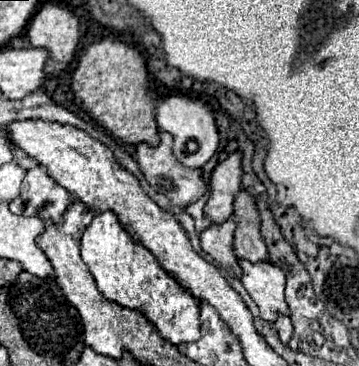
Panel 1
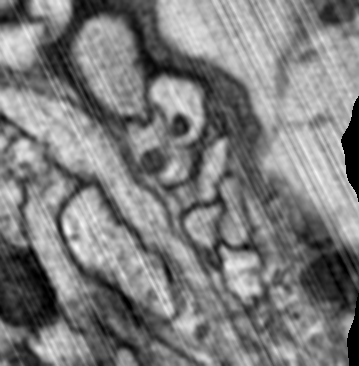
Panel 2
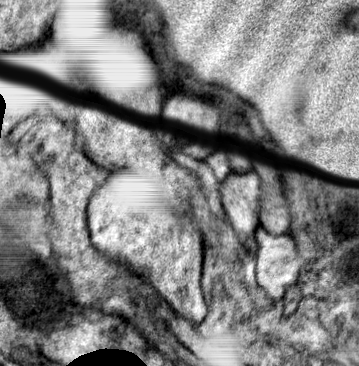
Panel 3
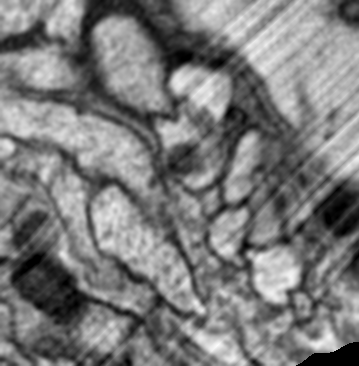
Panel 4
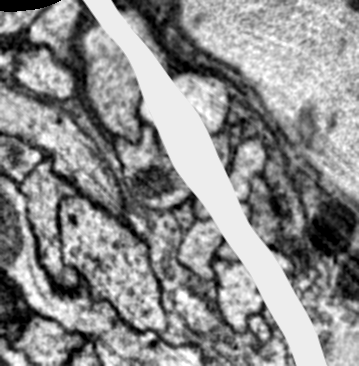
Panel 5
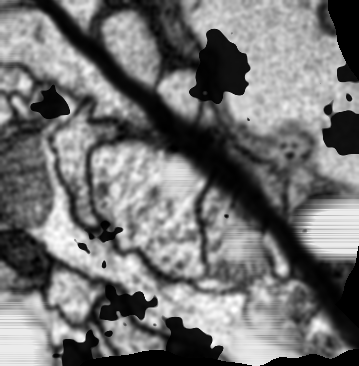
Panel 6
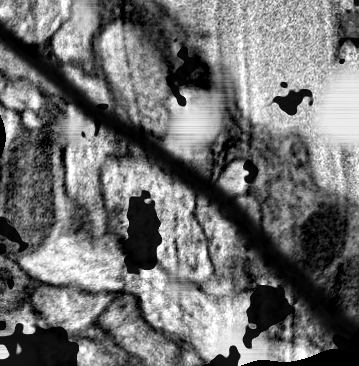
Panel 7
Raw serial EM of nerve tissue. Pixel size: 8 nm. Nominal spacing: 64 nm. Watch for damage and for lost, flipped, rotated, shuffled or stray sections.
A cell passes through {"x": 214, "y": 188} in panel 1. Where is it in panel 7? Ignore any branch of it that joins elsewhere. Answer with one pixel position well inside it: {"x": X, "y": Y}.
{"x": 237, "y": 177}

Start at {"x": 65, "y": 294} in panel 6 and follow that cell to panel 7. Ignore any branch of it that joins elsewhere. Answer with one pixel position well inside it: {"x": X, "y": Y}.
{"x": 70, "y": 310}

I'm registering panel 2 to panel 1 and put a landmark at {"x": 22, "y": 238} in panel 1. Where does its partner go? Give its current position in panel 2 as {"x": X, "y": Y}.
{"x": 3, "y": 209}

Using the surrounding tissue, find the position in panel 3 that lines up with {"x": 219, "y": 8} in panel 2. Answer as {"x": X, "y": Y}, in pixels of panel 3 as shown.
{"x": 233, "y": 32}

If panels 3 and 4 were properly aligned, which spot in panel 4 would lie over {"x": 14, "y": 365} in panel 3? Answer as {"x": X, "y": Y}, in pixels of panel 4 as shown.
{"x": 49, "y": 360}

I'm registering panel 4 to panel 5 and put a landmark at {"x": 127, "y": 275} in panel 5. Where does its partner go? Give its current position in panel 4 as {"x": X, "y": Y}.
{"x": 159, "y": 255}

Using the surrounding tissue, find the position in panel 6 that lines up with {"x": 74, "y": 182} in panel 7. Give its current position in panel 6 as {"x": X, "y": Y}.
{"x": 64, "y": 161}

